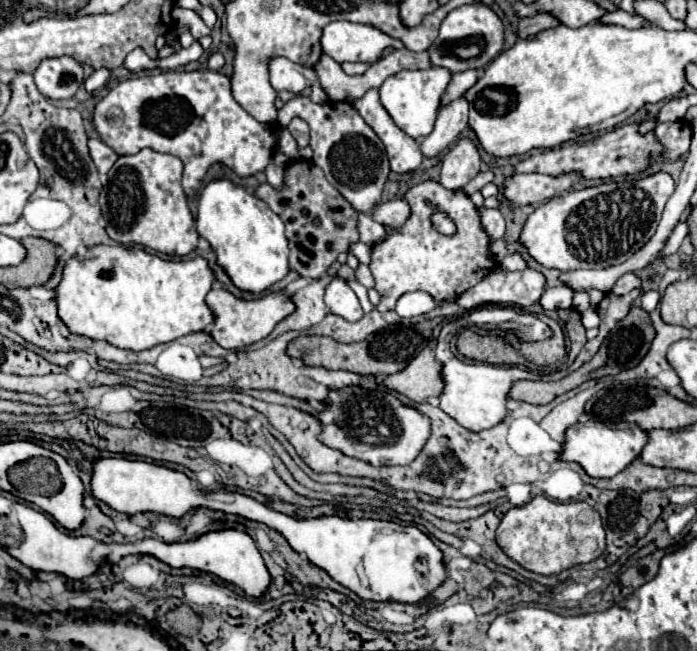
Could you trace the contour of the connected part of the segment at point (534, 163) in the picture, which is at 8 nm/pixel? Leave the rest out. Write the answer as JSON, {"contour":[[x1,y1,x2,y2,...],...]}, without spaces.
{"contour":[[638,122,622,124,622,126,618,126,610,132,604,132,596,138,590,138,584,142,566,142,560,148,532,154,516,166,516,172,538,172,538,174,548,174,548,176,576,172,580,178,586,178,586,180,614,178,614,176,644,172,648,166,652,166,664,158,664,148,656,146,654,132,640,134,638,126,640,126]]}

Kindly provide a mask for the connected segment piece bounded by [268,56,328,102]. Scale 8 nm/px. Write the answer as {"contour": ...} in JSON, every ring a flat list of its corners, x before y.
{"contour":[[274,56,268,62,268,72,270,72,270,84,276,92,280,90,290,90,294,94,300,94,304,88,310,88,312,94,310,98,314,102,326,102,326,92,320,88,318,76,312,68,304,68,302,64,290,62,288,58]]}

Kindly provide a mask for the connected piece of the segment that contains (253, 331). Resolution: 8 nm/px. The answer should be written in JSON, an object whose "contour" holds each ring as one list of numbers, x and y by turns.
{"contour":[[218,282,212,284,206,304,214,314,214,326,210,330,210,336,214,338,216,344,220,344,222,348,228,348,228,350,242,350,244,346,250,346,258,340,266,338,282,318,286,318,288,314,294,312,294,304,290,302,290,298,284,292,268,294,260,300,240,300,240,298,232,296,228,290,224,290]]}

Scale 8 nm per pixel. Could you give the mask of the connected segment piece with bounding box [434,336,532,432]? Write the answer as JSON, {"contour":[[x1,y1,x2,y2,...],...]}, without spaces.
{"contour":[[440,336,438,338,438,346,436,346,436,360,442,364,442,394,440,394,440,408,454,418,460,426,480,432,486,428,496,426,498,422,502,422,508,414,506,410,506,402,508,402,508,390,516,380,530,380,532,372,528,372,526,368,520,366,490,366,490,364,482,364,482,362,462,362,458,358,454,358,454,354,450,352,450,342]]}

